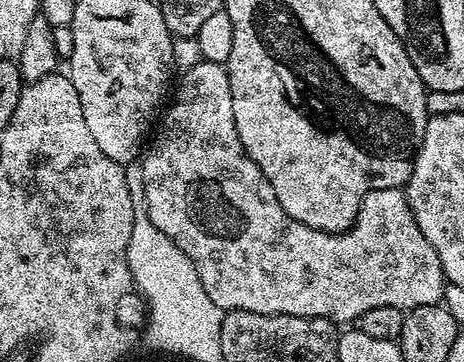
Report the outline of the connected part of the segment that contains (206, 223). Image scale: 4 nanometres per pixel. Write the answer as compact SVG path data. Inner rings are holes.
M201 60L177 78L172 100L169 102L168 108L157 126L156 136L149 142L140 164L144 175L144 199L148 199L148 215L152 219L152 223L156 223L156 227L168 239L172 239L172 243L176 243L176 247L180 247L180 251L184 251L188 255L188 259L192 259L192 263L196 267L196 275L200 275L200 283L204 283L204 291L208 291L208 299L212 299L212 303L216 303L216 307L220 307L223 311L235 309L236 311L252 311L260 315L279 313L297 317L319 317L335 323L343 323L342 321L354 323L357 322L360 315L364 315L364 311L372 311L376 307L396 307L409 311L421 305L437 305L445 298L448 282L440 267L440 255L436 255L436 251L432 251L432 243L428 243L428 239L424 239L424 231L420 231L402 189L377 189L364 195L353 227L344 233L324 233L316 231L312 227L304 227L304 223L292 219L288 215L288 211L284 211L284 207L280 207L280 203L276 199L276 191L272 191L272 183L268 183L268 179L264 179L260 167L256 167L256 163L252 163L252 159L246 154L240 143L240 135L236 135L236 119L232 115L232 91L228 83L225 64Z

